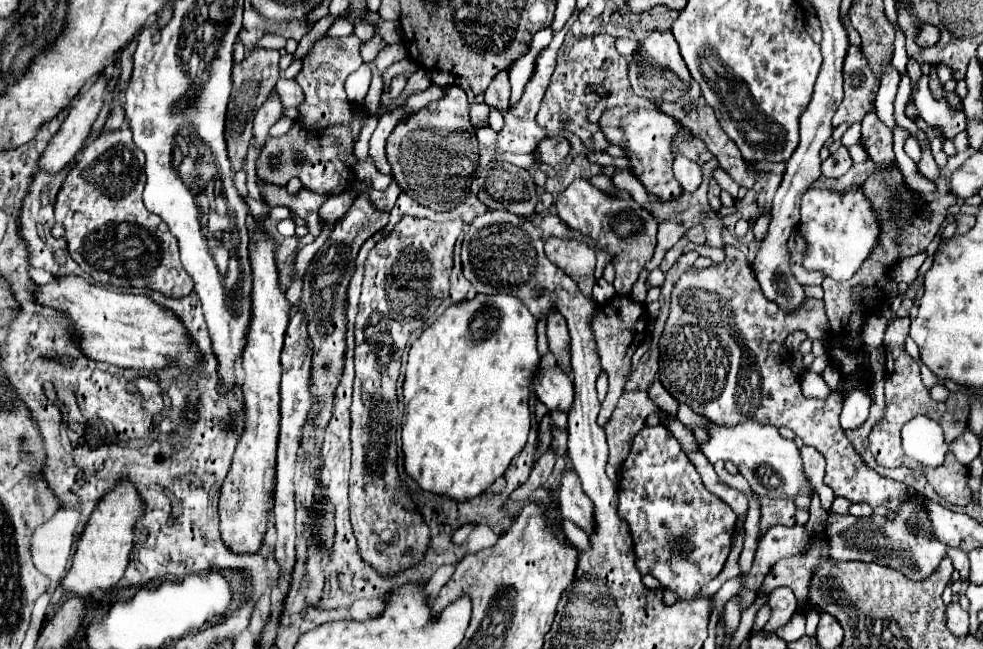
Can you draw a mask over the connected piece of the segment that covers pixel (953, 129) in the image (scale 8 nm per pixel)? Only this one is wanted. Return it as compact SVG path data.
M923 76L919 80L919 88L917 88L917 96L915 96L915 106L919 110L919 116L927 124L943 128L943 132L947 132L947 136L953 138L955 134L959 134L967 126L965 112L953 108L944 98L941 100L933 98L927 82L929 82L927 76Z

